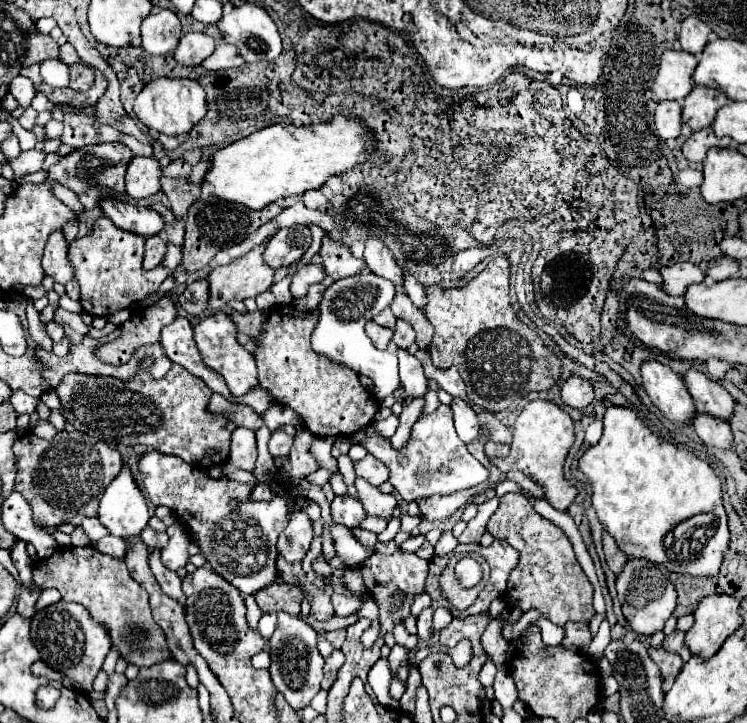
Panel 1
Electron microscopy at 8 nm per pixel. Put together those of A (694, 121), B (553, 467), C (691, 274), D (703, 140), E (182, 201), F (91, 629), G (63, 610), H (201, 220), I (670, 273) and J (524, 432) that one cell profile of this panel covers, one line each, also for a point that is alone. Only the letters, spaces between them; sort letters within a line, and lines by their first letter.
A
B J
C I
D
E
F G
H

